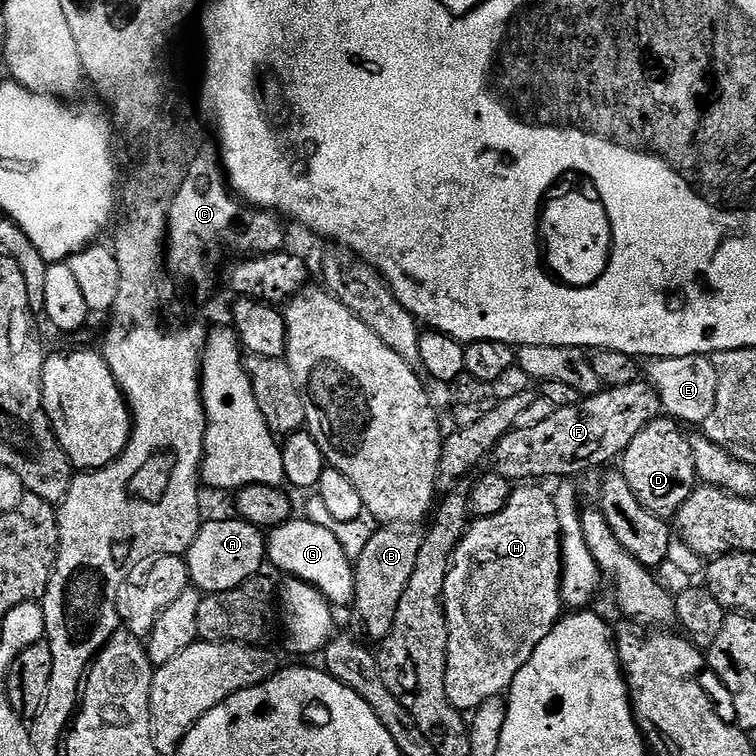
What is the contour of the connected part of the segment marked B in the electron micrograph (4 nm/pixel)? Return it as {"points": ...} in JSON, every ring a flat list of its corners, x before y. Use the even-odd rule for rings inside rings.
{"points":[[384,526,379,530,381,532,373,531,369,535,366,550,362,550,353,565,355,588,350,603,351,631,366,642,381,642,390,635,402,592,414,573,421,541,412,530,401,530,396,526]]}

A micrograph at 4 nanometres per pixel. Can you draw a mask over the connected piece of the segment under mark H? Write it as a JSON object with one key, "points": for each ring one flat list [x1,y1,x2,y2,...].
{"points":[[536,486,517,487,505,508,493,517,473,519,452,552,443,597,444,618,449,628,445,686,449,702,464,714,511,689,518,670,530,662,538,642,550,634,562,615,558,511,551,491,532,487]]}

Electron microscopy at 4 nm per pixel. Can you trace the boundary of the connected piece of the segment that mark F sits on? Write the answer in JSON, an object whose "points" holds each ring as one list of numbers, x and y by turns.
{"points":[[637,382,630,386,604,388,592,396,585,396,574,406,557,408,550,414,550,418,542,418,529,428,513,428,497,442,490,453,491,471,511,482,532,482,535,476,564,476,560,478,574,478,579,472,588,472,591,468,600,468,612,459,623,457,624,451,634,442,634,438,647,426,651,420,661,419,662,409,660,399,651,384]]}

